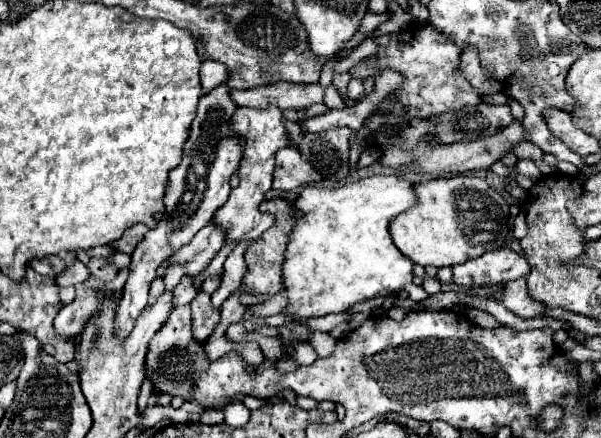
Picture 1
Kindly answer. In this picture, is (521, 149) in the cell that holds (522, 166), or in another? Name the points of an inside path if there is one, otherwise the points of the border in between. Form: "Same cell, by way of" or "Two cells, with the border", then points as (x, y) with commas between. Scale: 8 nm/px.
Two cells, with the border (519, 160), (533, 160), (535, 164), (537, 164), (539, 170), (541, 170), (542, 176)

